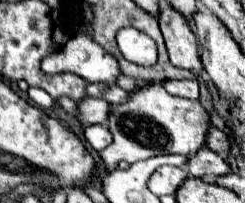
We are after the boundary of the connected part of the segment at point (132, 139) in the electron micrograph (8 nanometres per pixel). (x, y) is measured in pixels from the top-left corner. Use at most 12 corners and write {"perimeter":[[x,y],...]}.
{"perimeter":[[162,84],[112,108],[106,168],[196,154],[210,116]]}

